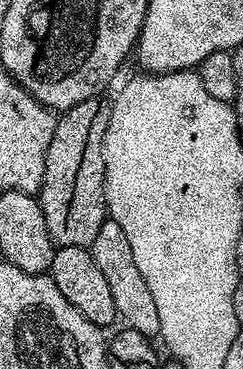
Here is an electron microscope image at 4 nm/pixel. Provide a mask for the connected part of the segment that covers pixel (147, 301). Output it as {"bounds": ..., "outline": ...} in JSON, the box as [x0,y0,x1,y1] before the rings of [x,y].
{"bounds":[90,219,162,338],"outline":[[[111,219],[104,221],[98,235],[94,235],[94,243],[90,248],[94,263],[98,263],[102,276],[106,278],[106,284],[110,286],[117,318],[127,328],[138,331],[144,337],[159,338],[162,323],[158,320],[158,306],[154,303],[154,298],[150,296],[150,287],[146,287],[146,279],[142,279],[138,267],[134,264],[130,242],[127,241],[126,234],[122,232],[122,227],[118,227],[118,223]]]}

